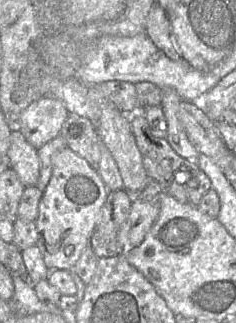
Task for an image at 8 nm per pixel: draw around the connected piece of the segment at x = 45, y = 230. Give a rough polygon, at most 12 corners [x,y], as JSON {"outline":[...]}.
{"outline":[[69,147],[52,156],[37,243],[72,270],[109,190]]}

